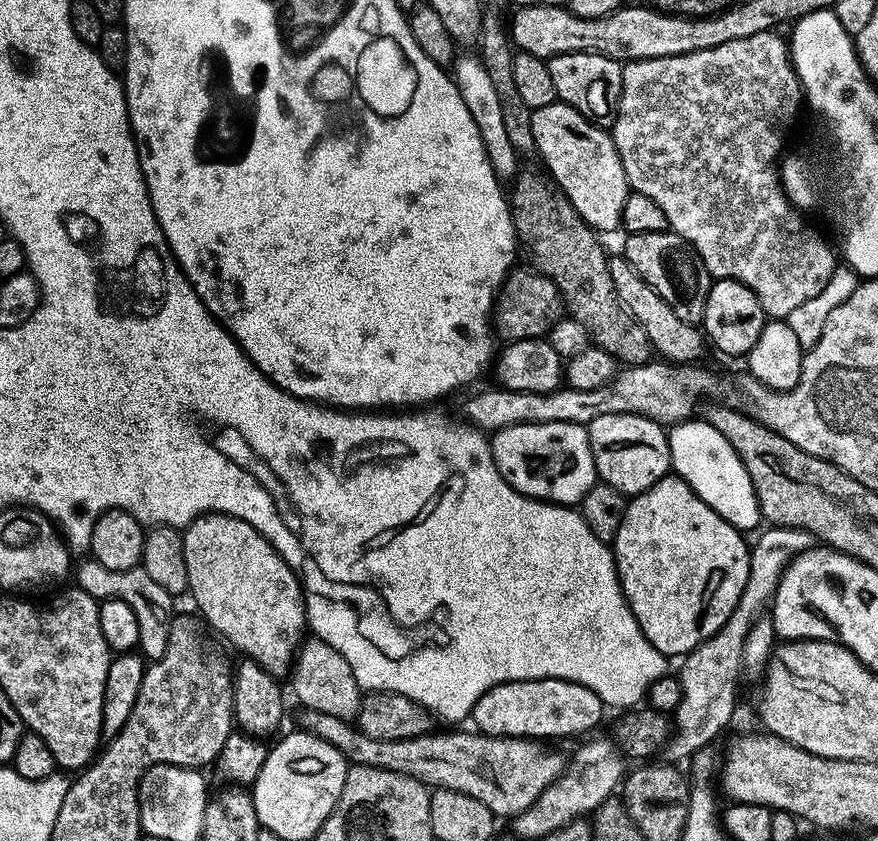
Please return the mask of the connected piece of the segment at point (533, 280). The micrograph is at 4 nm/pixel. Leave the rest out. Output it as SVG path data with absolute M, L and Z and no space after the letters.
M531 266L520 267L513 267L508 273L507 278L504 279L504 285L496 295L496 302L492 309L495 335L504 342L539 340L547 337L551 328L566 312L564 299L560 296L558 286L554 286L550 278L546 278Z

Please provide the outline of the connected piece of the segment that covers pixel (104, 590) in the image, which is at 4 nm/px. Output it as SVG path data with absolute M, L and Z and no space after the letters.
M91 558L84 559L81 564L79 561L74 568L75 587L93 596L97 602L102 600L121 600L122 602L126 602L126 606L130 606L130 610L134 610L134 615L138 617L139 651L149 661L162 658L162 654L166 654L166 646L170 638L170 626L172 625L174 612L174 609L172 609L174 597L166 590L162 590L162 586L158 586L158 582L153 582L150 579L150 574L146 574L144 568L106 570L106 566L102 566L102 562Z

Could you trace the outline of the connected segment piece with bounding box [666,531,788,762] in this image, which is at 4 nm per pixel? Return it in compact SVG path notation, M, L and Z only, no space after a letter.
M764 531L756 536L756 544L754 540L751 545L748 561L748 581L734 614L730 614L722 630L715 632L709 640L683 657L681 664L684 665L678 671L682 698L674 713L674 731L666 745L669 761L687 761L695 757L697 752L707 749L708 743L732 720L732 711L736 708L736 679L742 676L744 643L752 624L769 607L772 597L776 595L780 575L788 567L785 560L768 560L768 535Z

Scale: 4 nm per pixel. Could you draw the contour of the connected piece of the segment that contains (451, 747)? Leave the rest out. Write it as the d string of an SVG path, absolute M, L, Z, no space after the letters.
M304 708L301 711L299 727L310 733L311 736L322 738L322 742L330 742L341 752L349 765L361 764L362 766L374 766L382 770L394 770L394 774L406 774L418 782L427 784L429 789L445 788L446 790L458 790L462 794L470 794L470 798L478 798L482 806L486 806L497 818L514 818L522 814L546 790L559 776L566 771L566 756L539 744L539 739L525 738L523 736L486 736L479 731L472 732L439 732L433 730L424 733L423 736L414 738L402 738L401 740L379 740L370 738L365 732L351 720L334 718L334 714L322 714L322 710L310 710Z

